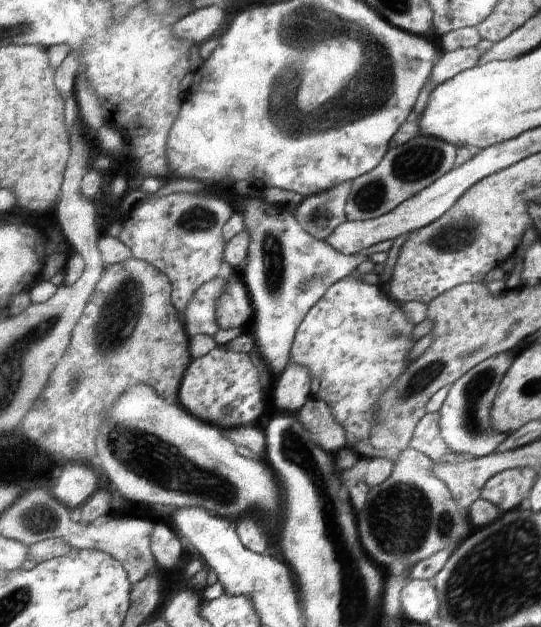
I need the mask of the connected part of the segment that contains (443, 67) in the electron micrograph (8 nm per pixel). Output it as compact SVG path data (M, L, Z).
M475 47L466 49L457 49L446 51L438 60L437 66L433 69L432 75L428 80L415 103L413 116L420 116L426 107L430 94L440 85L450 81L459 73L478 66L481 54L484 50L478 50Z

